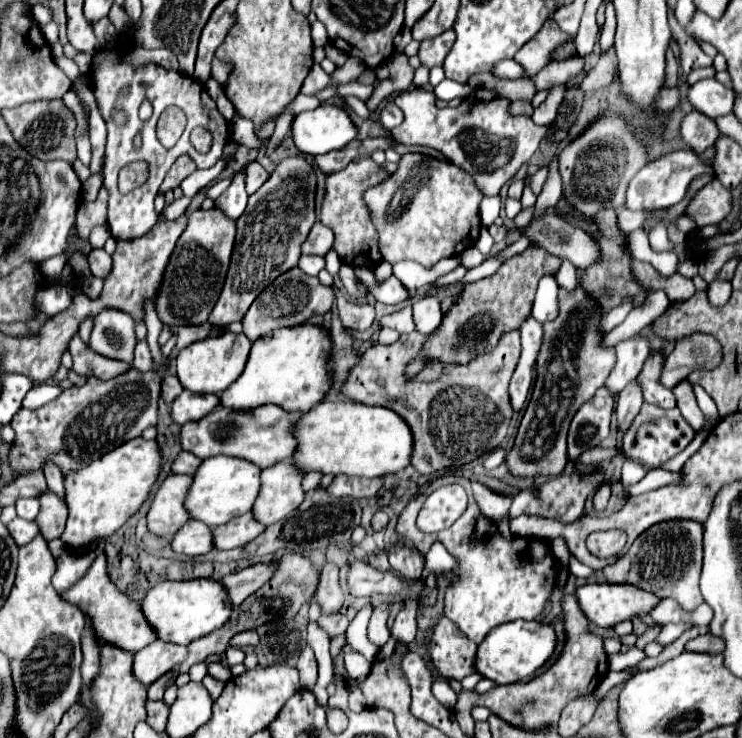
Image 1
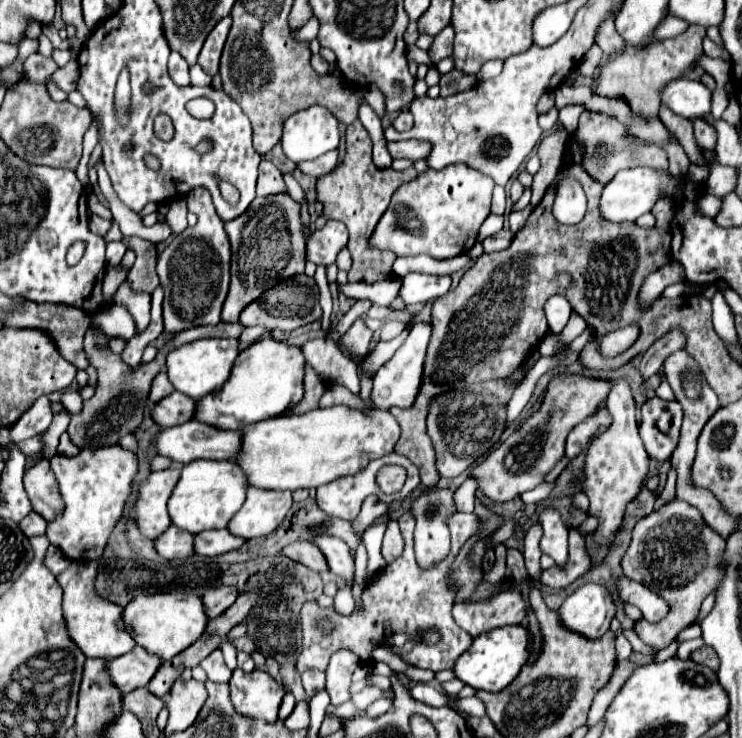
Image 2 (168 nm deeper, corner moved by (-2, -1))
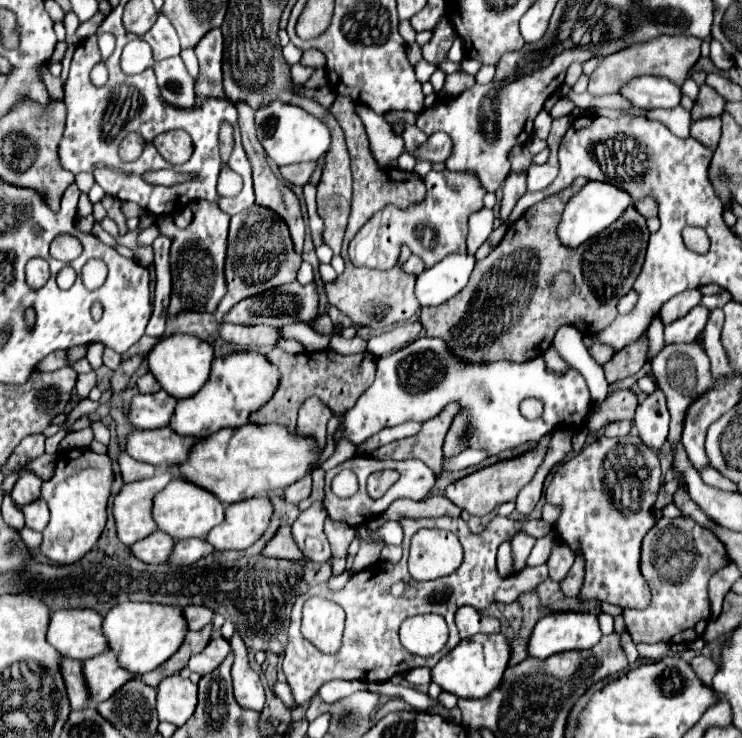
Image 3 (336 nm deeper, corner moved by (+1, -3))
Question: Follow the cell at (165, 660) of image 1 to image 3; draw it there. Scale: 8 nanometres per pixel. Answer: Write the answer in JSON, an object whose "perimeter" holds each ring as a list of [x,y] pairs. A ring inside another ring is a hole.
{"perimeter":[[[100,654],[90,660],[84,660],[84,678],[90,688],[90,700],[92,704],[98,704],[100,700],[108,700],[122,688],[122,684],[138,678],[134,672],[126,672],[118,660],[114,660],[114,654]]]}

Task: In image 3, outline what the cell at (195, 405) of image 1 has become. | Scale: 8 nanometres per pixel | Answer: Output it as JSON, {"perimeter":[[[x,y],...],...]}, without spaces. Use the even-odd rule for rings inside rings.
{"perimeter":[[[164,390],[156,394],[136,394],[130,404],[130,422],[140,430],[164,428],[174,416],[176,400]]]}

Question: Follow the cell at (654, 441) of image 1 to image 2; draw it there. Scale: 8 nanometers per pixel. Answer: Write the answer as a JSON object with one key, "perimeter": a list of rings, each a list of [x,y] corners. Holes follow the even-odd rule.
{"perimeter":[[[649,398],[643,408],[641,408],[641,424],[639,424],[639,434],[645,444],[645,450],[651,458],[655,460],[667,460],[671,458],[677,442],[679,442],[679,428],[683,420],[683,410],[675,400],[661,400],[661,398]]]}

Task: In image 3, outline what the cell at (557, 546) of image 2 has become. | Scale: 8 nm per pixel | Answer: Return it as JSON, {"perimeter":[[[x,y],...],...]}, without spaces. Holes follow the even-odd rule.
{"perimeter":[[[444,514],[442,518],[400,518],[398,522],[404,530],[404,542],[402,542],[404,556],[398,564],[376,562],[376,564],[364,568],[362,572],[354,572],[352,578],[346,582],[346,586],[340,592],[330,592],[326,584],[320,584],[320,586],[310,588],[306,594],[296,598],[294,608],[292,608],[292,618],[290,618],[290,634],[288,634],[286,656],[284,656],[284,664],[282,664],[284,674],[286,674],[286,682],[292,688],[294,708],[298,708],[298,706],[306,708],[312,694],[324,682],[330,682],[330,680],[336,680],[336,678],[338,680],[362,680],[362,682],[386,682],[386,680],[390,680],[390,676],[394,672],[406,674],[406,672],[410,672],[412,668],[418,668],[418,666],[434,668],[434,664],[438,664],[438,660],[442,656],[446,656],[452,648],[456,648],[456,644],[458,644],[458,630],[456,630],[456,624],[454,624],[454,612],[464,604],[480,606],[478,600],[486,600],[486,608],[492,602],[508,604],[508,602],[514,602],[522,592],[534,590],[540,582],[544,582],[548,578],[548,568],[542,568],[538,564],[544,564],[550,556],[552,546],[558,544],[556,532],[551,530],[552,526],[542,519],[514,520],[514,518],[496,516],[482,534],[472,534],[468,530],[466,522],[460,516],[456,518],[456,516],[448,516],[448,514]],[[420,528],[454,530],[458,540],[462,540],[462,548],[464,548],[464,560],[462,560],[462,564],[456,572],[452,572],[450,576],[438,578],[438,580],[430,580],[430,582],[418,582],[408,574],[406,558],[408,558],[410,538]],[[518,532],[524,532],[538,539],[534,548],[532,548],[530,558],[528,558],[528,566],[536,566],[536,568],[524,568],[520,574],[512,574],[512,576],[502,578],[496,572],[498,544],[510,542]],[[310,596],[328,598],[328,600],[340,604],[346,612],[346,628],[344,628],[344,638],[342,638],[342,650],[336,656],[326,656],[326,654],[318,652],[300,634],[300,618],[302,618],[302,600],[300,598],[310,598]],[[418,612],[420,614],[422,612],[436,612],[436,614],[444,616],[444,620],[450,628],[450,638],[448,638],[446,646],[430,658],[422,658],[422,656],[414,656],[414,654],[406,652],[402,648],[400,640],[398,640],[398,628],[400,628],[402,620],[408,618],[408,616],[414,616]]]}

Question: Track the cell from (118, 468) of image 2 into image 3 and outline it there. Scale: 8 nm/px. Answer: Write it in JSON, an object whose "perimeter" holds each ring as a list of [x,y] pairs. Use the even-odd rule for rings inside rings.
{"perimeter":[[[70,450],[56,458],[56,468],[50,480],[42,484],[42,498],[50,508],[50,522],[46,526],[40,552],[58,564],[74,564],[86,556],[98,542],[106,526],[106,506],[112,494],[114,470],[106,454],[92,450]]]}

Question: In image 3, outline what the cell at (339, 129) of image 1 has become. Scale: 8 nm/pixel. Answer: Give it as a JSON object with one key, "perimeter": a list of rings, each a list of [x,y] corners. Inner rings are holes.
{"perimeter":[[[272,102],[268,106],[262,106],[256,110],[256,130],[258,130],[258,140],[268,152],[268,156],[278,164],[286,166],[292,162],[312,162],[318,160],[322,154],[326,154],[330,146],[330,130],[326,124],[308,114],[306,110],[294,106],[294,104],[284,104],[284,102]]]}

